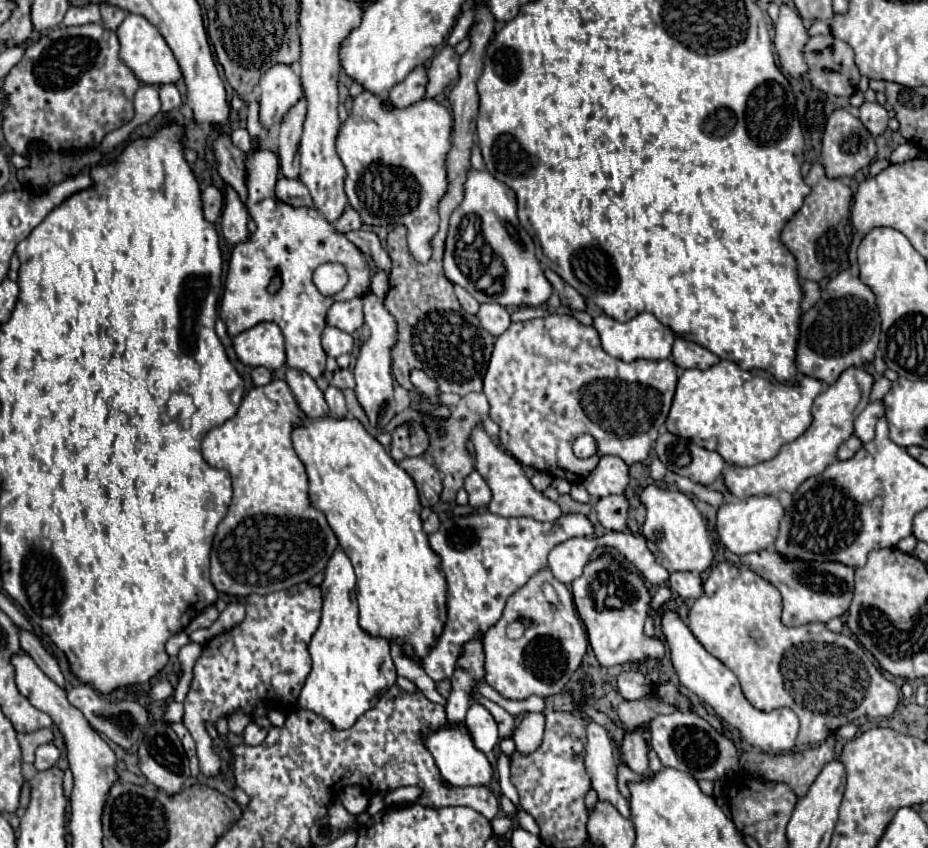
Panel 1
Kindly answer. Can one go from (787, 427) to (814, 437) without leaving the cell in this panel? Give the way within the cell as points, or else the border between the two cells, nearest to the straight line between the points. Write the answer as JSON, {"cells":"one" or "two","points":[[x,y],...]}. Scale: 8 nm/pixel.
{"cells":"two","points":[[726,465],[754,466],[757,462],[764,462],[774,458],[779,453],[781,446],[796,440],[811,426],[813,402],[824,391],[825,387]]}

